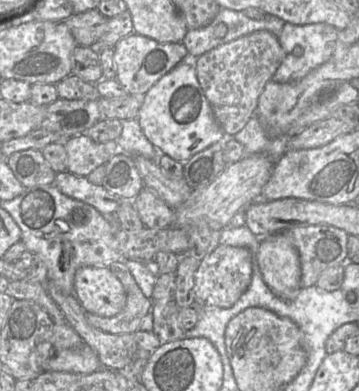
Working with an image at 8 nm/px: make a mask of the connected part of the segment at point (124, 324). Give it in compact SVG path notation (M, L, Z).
M124 260L111 264L109 269L125 289L125 307L114 317L100 317L86 313L86 320L89 325L104 333L133 333L139 330L142 319L151 311L152 301L144 296Z

